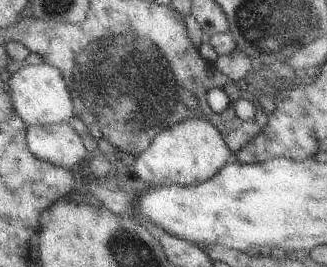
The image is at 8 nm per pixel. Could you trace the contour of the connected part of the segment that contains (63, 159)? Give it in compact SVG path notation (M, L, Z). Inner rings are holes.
M67 122L33 124L28 126L26 138L38 160L56 166L75 167L90 157L81 136Z

